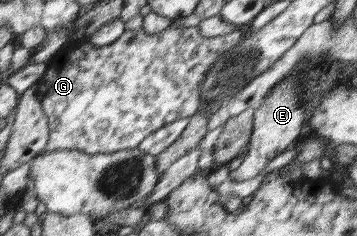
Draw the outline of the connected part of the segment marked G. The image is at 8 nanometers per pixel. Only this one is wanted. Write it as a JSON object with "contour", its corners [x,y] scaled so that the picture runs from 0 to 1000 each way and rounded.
{"contour":[[[482,102],[440,148],[412,148],[401,114],[350,127],[328,174],[283,199],[261,199],[252,174],[218,178],[204,195],[188,182],[146,237],[129,301],[98,352],[98,415],[109,424],[140,538],[140,589],[118,657],[179,631],[246,657],[375,631],[459,530],[479,525],[496,500],[535,500],[563,458],[557,369],[585,292],[636,208],[675,174],[686,136],[689,123],[669,123],[613,157],[569,157],[552,110],[493,114]]]}

